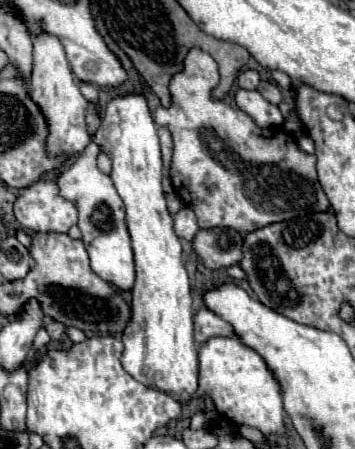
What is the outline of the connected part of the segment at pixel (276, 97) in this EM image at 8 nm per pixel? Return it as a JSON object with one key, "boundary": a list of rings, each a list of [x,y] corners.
{"boundary":[[[264,82],[264,84],[260,84],[258,92],[260,92],[260,94],[262,94],[266,100],[270,100],[270,102],[274,102],[274,104],[278,104],[278,102],[282,100],[280,88],[278,88],[276,84],[272,84],[272,82]]]}

